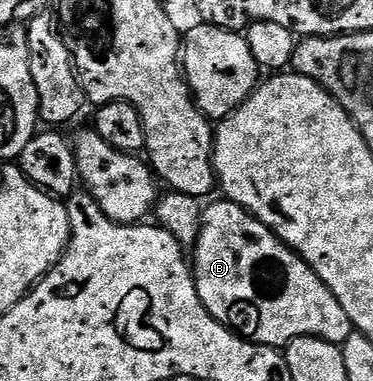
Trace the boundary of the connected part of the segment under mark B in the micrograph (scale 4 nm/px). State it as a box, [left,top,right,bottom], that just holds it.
[193,198,353,350]

